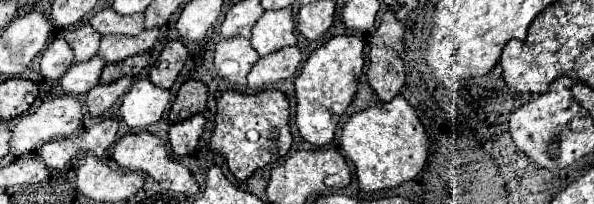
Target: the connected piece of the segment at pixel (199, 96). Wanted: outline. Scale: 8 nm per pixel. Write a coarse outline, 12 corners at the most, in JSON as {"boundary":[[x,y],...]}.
{"boundary":[[190,79],[176,93],[170,123],[202,113],[206,85]]}

